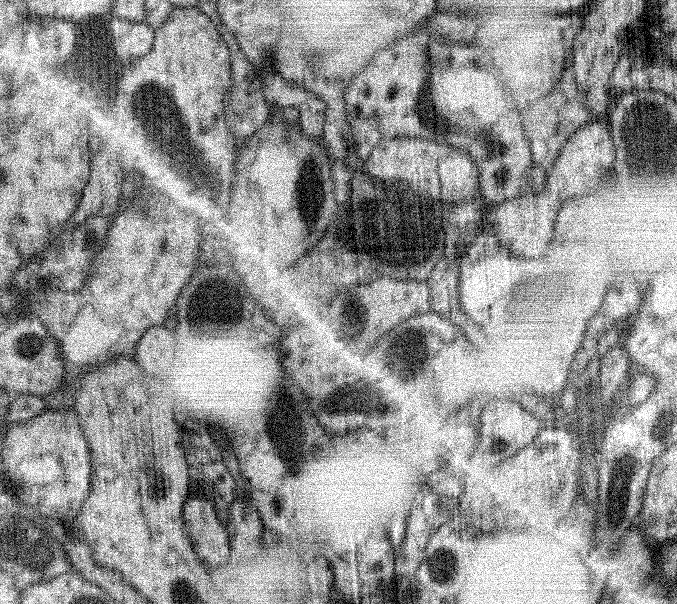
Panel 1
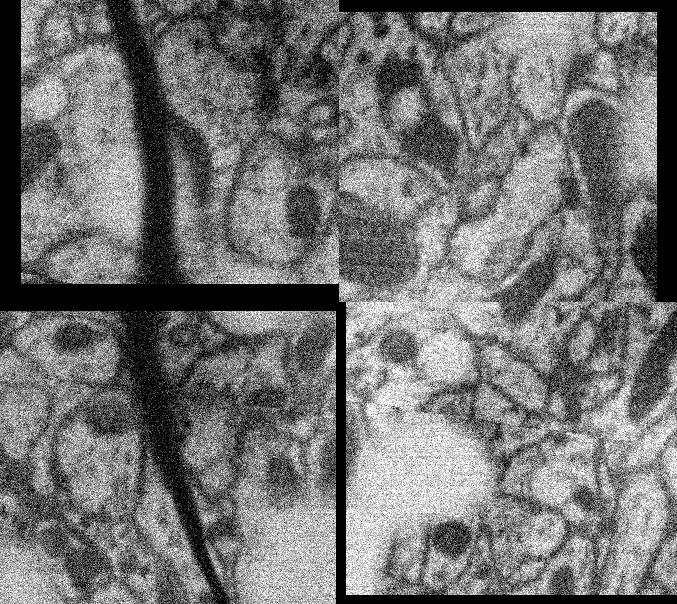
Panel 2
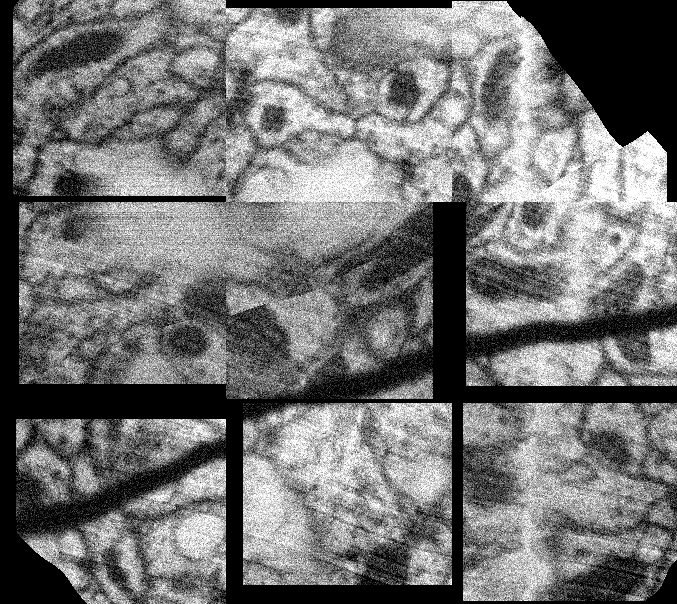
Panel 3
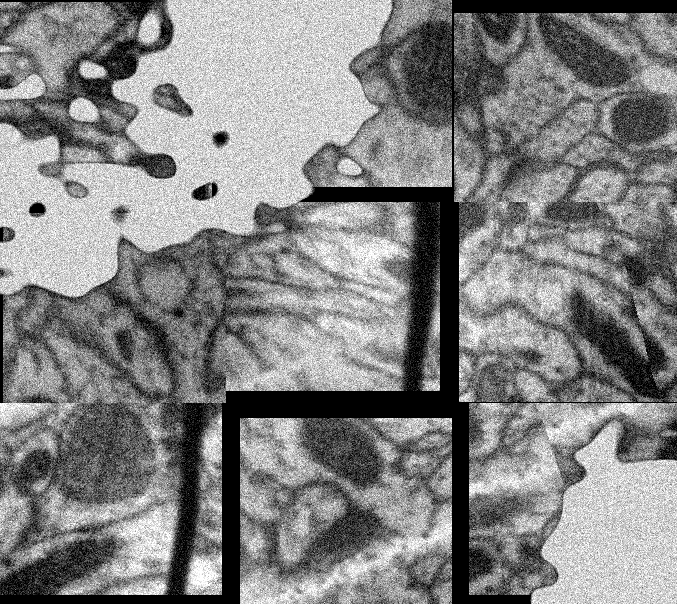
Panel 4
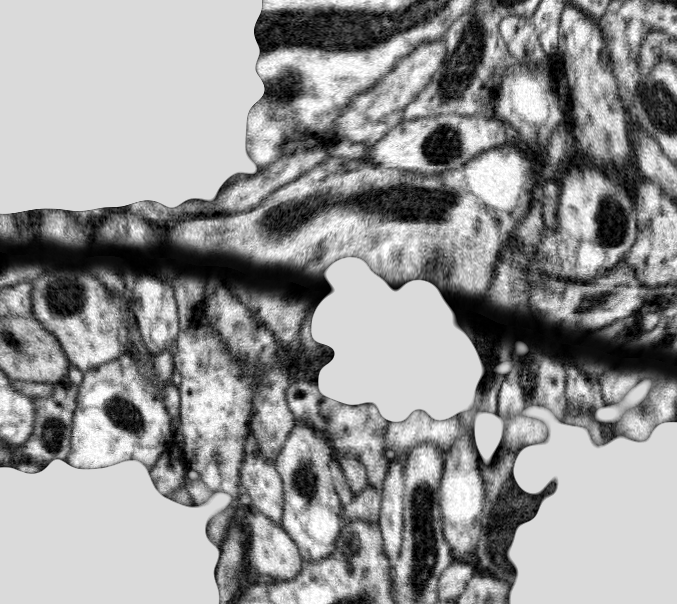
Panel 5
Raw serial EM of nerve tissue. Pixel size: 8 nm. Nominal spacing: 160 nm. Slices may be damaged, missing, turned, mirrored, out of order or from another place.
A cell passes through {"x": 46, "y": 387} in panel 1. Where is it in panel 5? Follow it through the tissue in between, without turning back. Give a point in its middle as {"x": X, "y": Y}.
{"x": 86, "y": 322}

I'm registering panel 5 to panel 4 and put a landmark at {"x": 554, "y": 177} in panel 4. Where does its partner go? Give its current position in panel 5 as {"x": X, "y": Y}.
{"x": 572, "y": 47}

